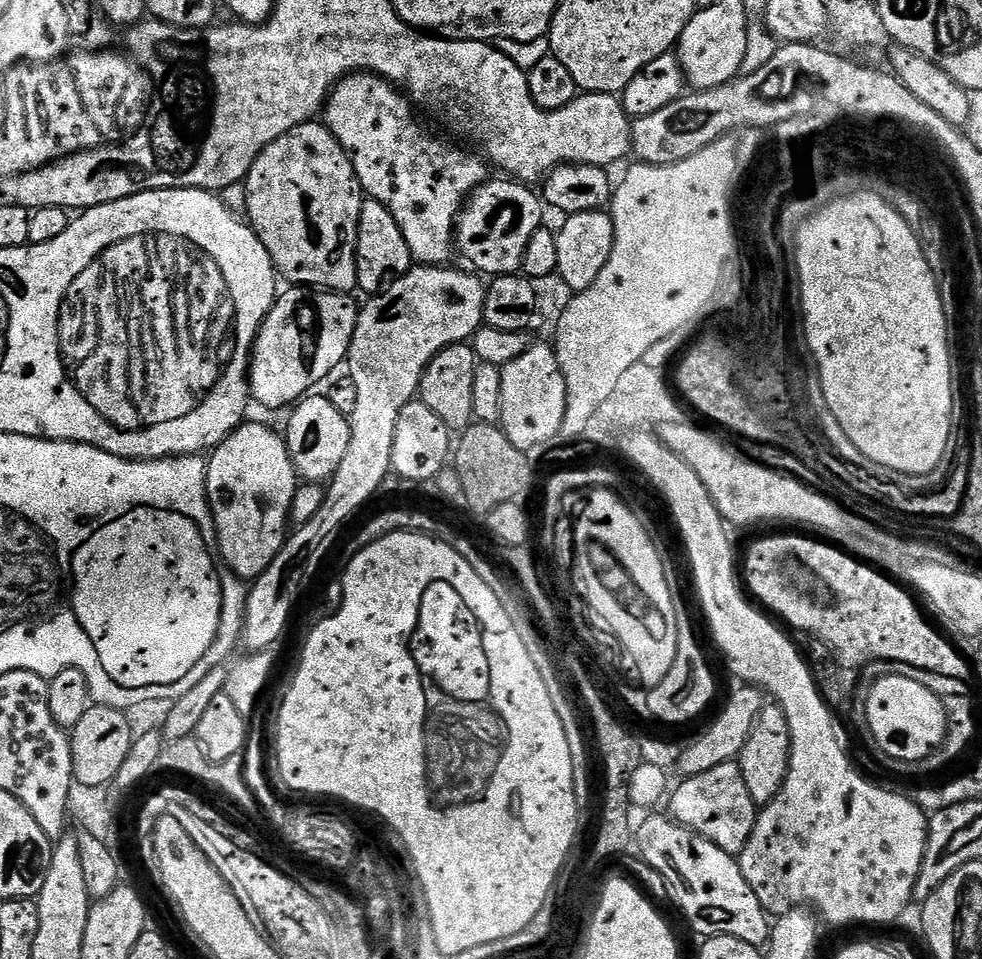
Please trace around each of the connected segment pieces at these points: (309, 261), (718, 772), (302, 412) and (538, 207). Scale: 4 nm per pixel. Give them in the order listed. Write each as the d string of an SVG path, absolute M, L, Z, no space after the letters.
M309 122L300 124L296 128L291 129L284 136L279 136L270 146L266 146L266 150L262 150L262 154L258 154L258 158L254 162L254 166L248 172L246 181L248 187L248 216L247 223L252 225L256 231L256 237L262 242L262 246L266 246L266 250L270 254L272 264L276 267L277 273L281 277L284 276L292 286L307 286L312 290L327 290L330 292L351 293L356 288L356 239L358 238L358 218L360 211L366 199L358 178L354 174L354 166L350 162L348 155L342 150L342 146L334 138L334 134L323 123Z
M732 761L714 766L714 770L685 777L680 783L682 784L676 790L674 788L669 797L669 815L681 825L710 839L726 853L739 855L753 832L758 815L758 806L744 788L739 763Z
M309 394L291 409L292 417L288 420L286 441L293 466L305 481L328 482L342 466L342 458L350 446L350 438L354 431L349 417L338 414L334 406L330 406L327 395Z
M490 178L464 202L456 218L454 248L473 264L477 273L488 278L519 273L524 266L526 246L534 238L534 230L545 223L546 205L539 195L531 192L529 185L512 178Z

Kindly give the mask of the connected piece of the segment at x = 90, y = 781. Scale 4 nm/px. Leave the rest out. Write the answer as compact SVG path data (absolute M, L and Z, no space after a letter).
M96 704L89 706L78 724L71 728L72 757L74 758L73 781L90 787L105 787L115 781L134 741L132 724L124 716L127 715L119 708Z

